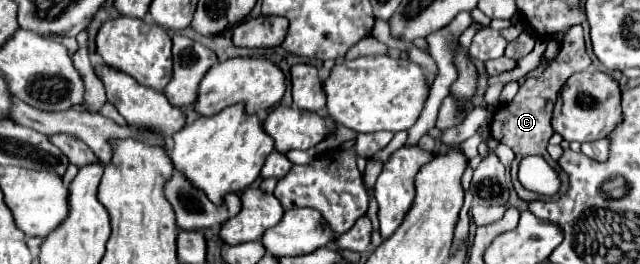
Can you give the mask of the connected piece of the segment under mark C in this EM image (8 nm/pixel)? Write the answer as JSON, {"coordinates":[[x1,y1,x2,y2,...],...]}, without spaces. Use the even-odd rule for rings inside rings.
{"coordinates":[[572,26,572,28,568,28,566,34,564,34,564,40,562,40,562,50,560,50,560,54,550,62,550,66,548,66,540,76,528,78,528,80,520,86,520,90,518,90,518,94,514,96,514,100,500,104,500,106,494,110,494,114,492,114,490,136,492,136,494,140,498,140,498,142,510,146,510,148,514,150,516,158,514,158,514,162,512,162,512,182,514,182,516,194,518,194,522,200,526,200,526,202,532,202,532,200,538,199,558,199,560,196,566,194,569,189,568,176,561,170,557,162,551,158,550,154,546,152,548,140,550,140,550,136,554,134,554,130,552,130,552,126,550,126,550,118,552,118,552,108,554,108,556,96,558,96,560,88,564,86,564,82,566,82,572,74,586,70,590,64,592,64,592,60,590,60,588,52,586,52,586,46,584,46,582,26],[528,154,542,154,550,166,558,172,562,182,558,194,552,197,542,196,528,192,528,190,524,190,524,188,520,186,520,182,516,180,516,170,518,170,520,160,522,160,524,156,528,156]]}

